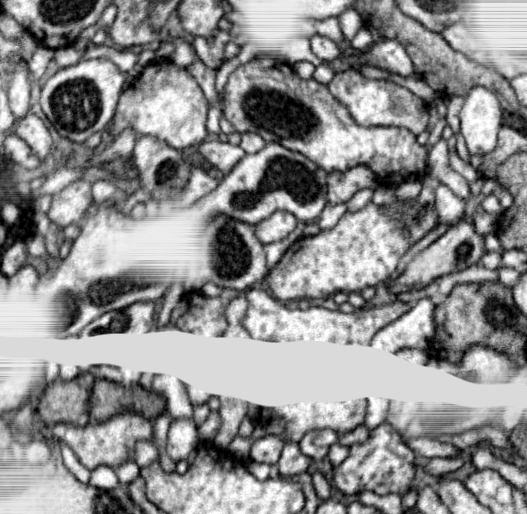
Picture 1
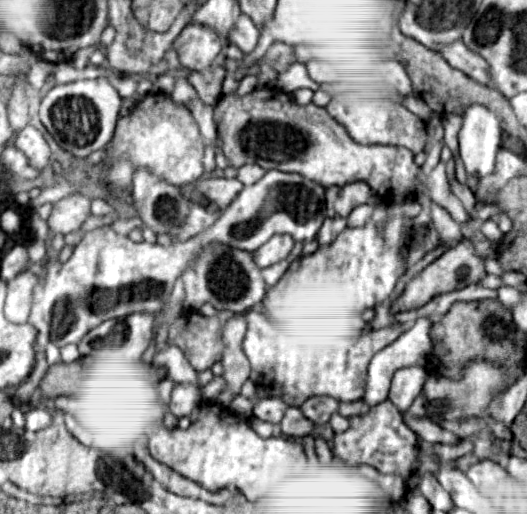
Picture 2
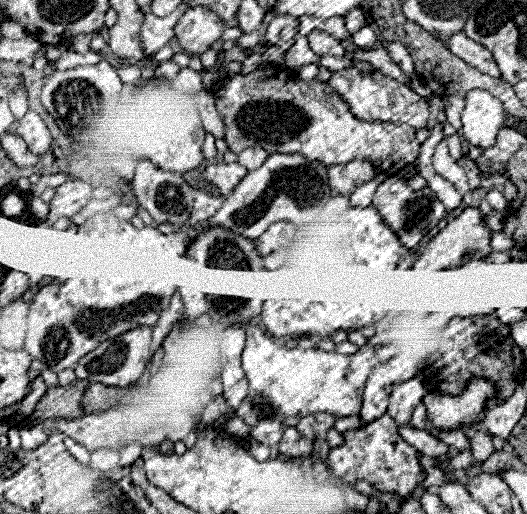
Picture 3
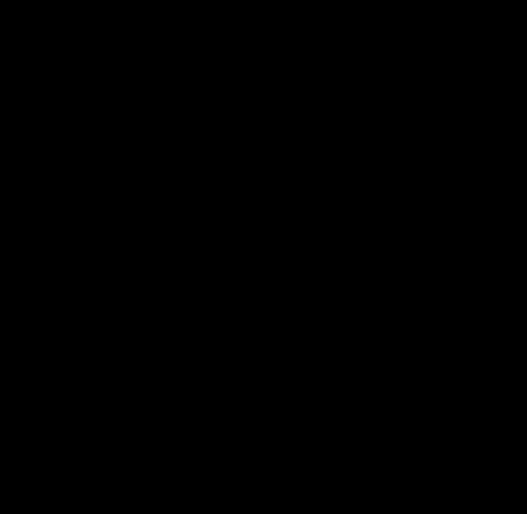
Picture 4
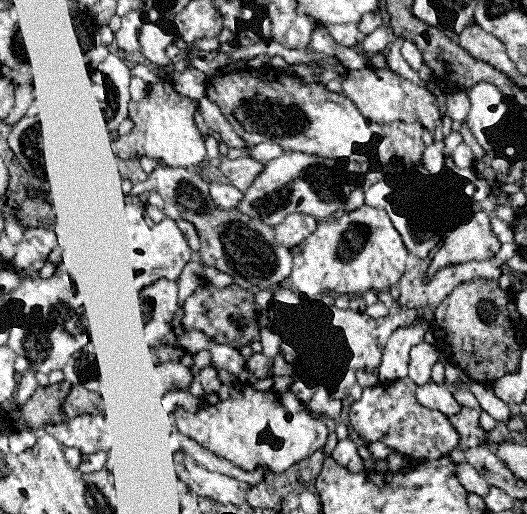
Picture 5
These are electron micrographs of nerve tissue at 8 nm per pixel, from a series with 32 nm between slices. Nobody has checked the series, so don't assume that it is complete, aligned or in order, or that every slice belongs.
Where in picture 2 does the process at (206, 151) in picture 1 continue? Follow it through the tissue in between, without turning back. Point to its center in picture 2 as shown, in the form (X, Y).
(221, 191)

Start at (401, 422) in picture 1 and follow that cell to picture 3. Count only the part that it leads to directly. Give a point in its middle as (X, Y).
(406, 396)

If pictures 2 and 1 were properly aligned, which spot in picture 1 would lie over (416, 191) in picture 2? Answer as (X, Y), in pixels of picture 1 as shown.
(417, 171)

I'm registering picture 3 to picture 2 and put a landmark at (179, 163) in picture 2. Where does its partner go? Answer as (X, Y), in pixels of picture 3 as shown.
(181, 149)

